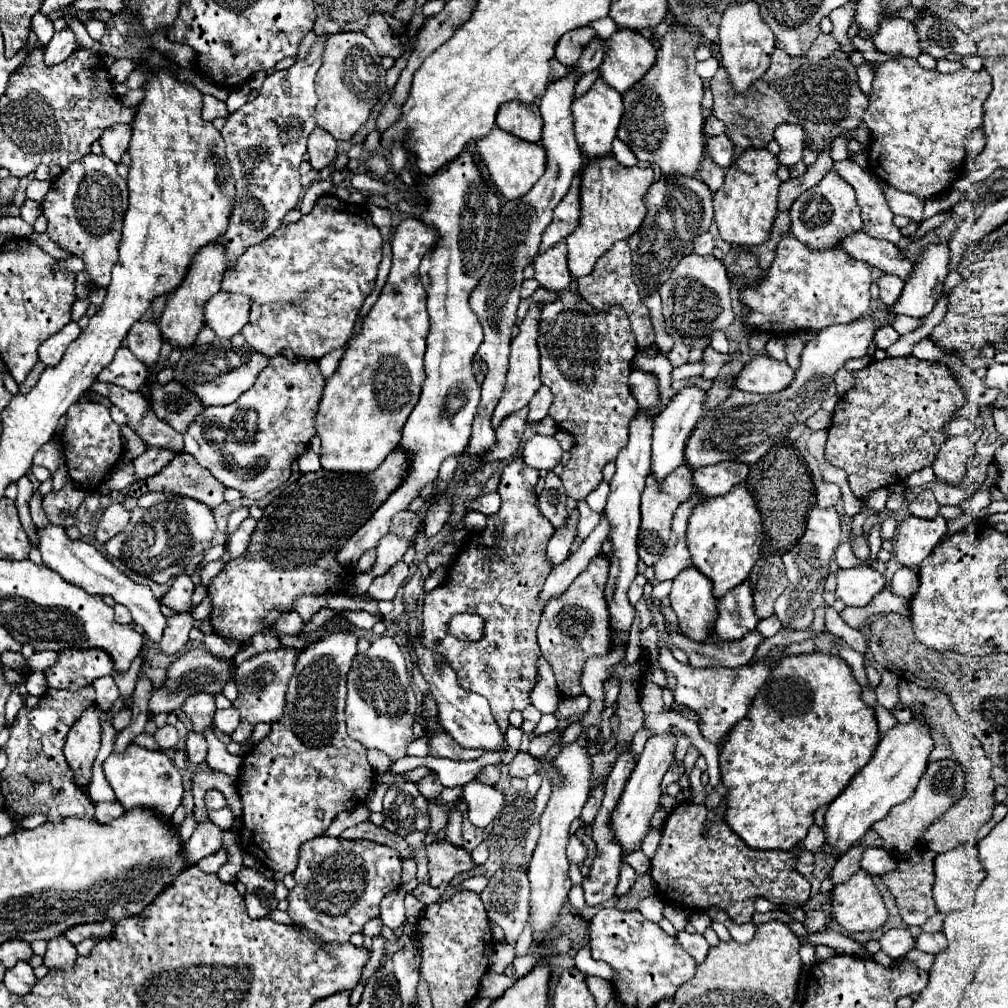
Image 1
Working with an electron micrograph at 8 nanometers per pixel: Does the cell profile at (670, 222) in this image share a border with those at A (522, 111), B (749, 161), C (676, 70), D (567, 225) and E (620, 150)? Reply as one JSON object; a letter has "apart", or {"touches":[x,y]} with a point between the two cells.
{"A":"apart","B":{"touches":[713,208]},"C":{"touches":[679,174]},"D":"apart","E":"apart"}

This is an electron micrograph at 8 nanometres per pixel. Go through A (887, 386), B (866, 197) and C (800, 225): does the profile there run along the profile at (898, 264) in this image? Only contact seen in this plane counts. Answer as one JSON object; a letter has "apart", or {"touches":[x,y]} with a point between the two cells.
{"A":"apart","B":{"touches":[878,238]},"C":{"touches":[846,236]}}

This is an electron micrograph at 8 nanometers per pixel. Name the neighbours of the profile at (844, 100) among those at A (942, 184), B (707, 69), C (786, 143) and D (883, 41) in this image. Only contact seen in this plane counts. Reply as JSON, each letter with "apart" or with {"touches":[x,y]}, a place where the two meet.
{"A":{"touches":[866,109]},"B":{"touches":[717,66]},"C":{"touches":[792,123]},"D":"apart"}

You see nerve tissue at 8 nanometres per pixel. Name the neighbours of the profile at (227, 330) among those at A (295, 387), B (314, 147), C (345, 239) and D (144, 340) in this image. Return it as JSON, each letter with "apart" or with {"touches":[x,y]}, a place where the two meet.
{"A":"apart","B":"apart","C":{"touches":[250,304]},"D":"apart"}

